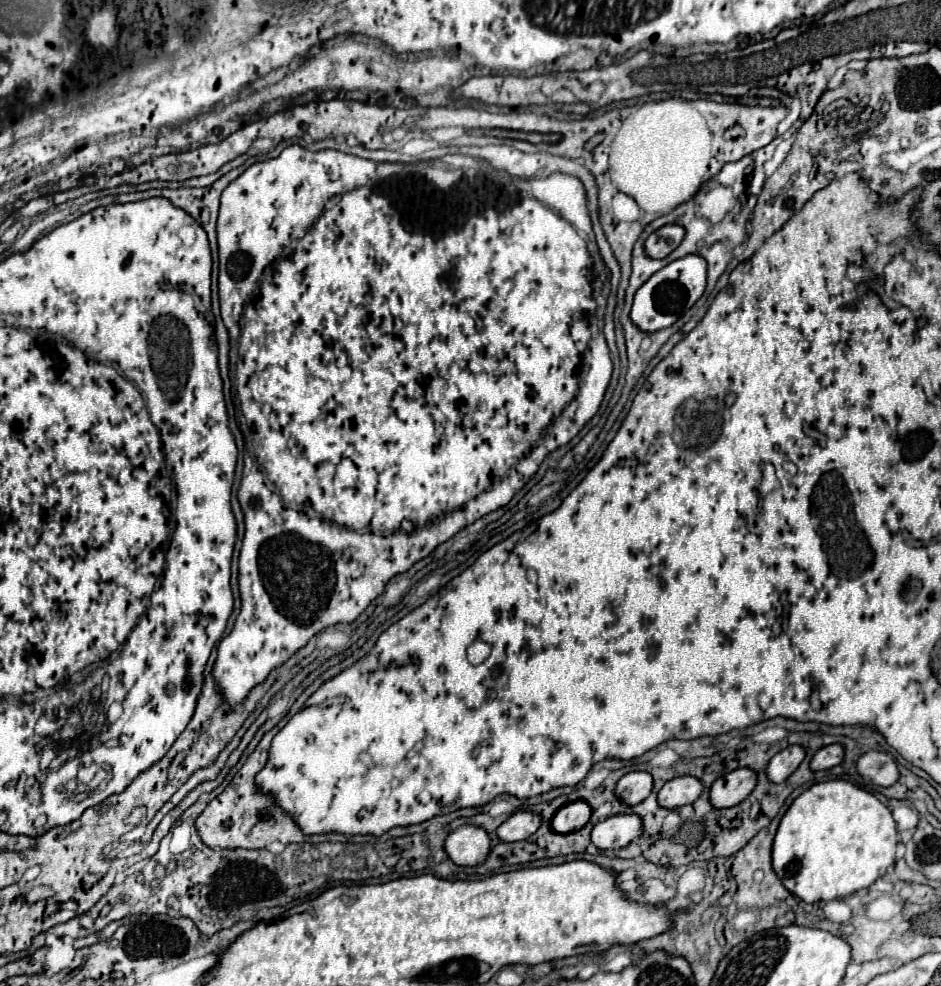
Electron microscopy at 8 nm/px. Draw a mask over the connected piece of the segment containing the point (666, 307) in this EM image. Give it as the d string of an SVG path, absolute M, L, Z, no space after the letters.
M686 255L654 273L636 293L630 311L632 323L642 331L660 331L674 325L704 293L706 289L706 259L700 255Z

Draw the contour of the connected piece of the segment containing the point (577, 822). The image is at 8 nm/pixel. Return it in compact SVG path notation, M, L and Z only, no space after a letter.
M574 801L568 803L564 807L560 807L560 811L556 811L556 815L552 817L552 831L556 833L572 833L578 831L580 827L584 827L590 819L592 811L588 807L588 803L584 801Z

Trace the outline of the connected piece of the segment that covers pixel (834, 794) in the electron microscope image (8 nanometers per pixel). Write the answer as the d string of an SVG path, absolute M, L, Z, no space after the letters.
M824 781L804 791L782 817L774 837L772 865L784 887L804 903L832 901L870 887L878 877L882 877L894 863L896 845L898 831L888 807L884 807L872 793L848 781Z

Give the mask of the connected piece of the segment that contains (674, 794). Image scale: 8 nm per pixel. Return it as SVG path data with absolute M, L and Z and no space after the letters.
M674 777L658 791L658 805L664 809L678 809L682 805L694 803L700 797L700 793L702 783L696 777Z

